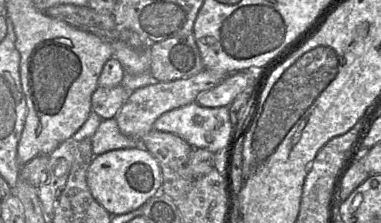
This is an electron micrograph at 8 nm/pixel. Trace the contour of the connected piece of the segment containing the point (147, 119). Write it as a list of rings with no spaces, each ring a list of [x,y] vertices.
[[[203,70],[187,79],[179,79],[170,82],[155,82],[132,91],[115,116],[121,133],[125,136],[141,140],[154,129],[154,122],[162,114],[195,102],[200,92],[211,90],[218,86],[227,76],[228,75],[222,75],[221,73],[214,73],[210,70]]]

